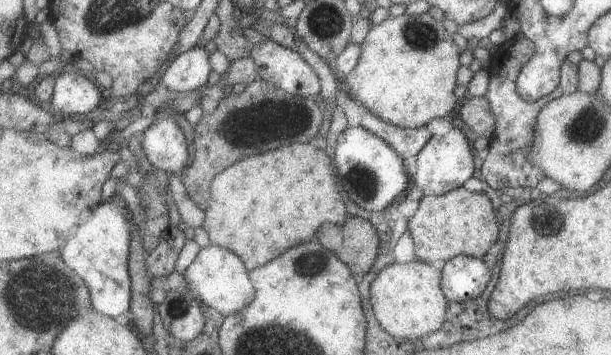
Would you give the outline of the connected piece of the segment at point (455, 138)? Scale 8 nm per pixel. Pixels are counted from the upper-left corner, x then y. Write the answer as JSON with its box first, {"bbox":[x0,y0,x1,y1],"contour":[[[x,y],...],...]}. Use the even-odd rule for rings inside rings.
{"bbox":[411,127,474,195],"contour":[[[454,127],[448,134],[433,135],[427,145],[417,154],[416,170],[411,176],[413,185],[418,186],[424,194],[443,195],[459,189],[474,176],[474,152],[468,136]]]}

